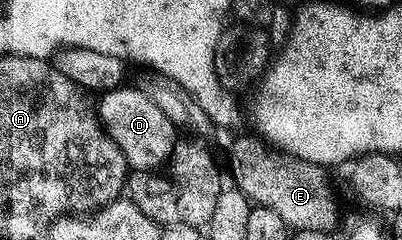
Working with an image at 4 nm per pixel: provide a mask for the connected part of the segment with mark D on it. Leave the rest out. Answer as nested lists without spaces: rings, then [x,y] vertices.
[[[122,87],[100,94],[95,113],[106,137],[114,141],[125,156],[130,170],[157,169],[173,153],[175,122],[160,110],[152,96],[137,89]]]

